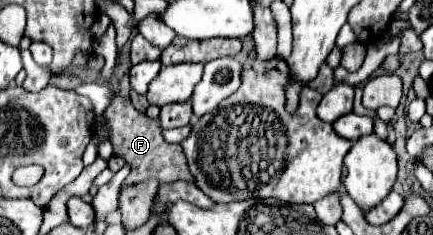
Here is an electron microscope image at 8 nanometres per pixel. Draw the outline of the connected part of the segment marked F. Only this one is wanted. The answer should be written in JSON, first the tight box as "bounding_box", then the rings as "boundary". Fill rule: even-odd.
{"bounding_box":[104,95,196,187],"boundary":[[[114,95],[110,99],[110,105],[104,111],[104,127],[108,129],[108,139],[114,147],[114,155],[122,157],[126,165],[130,167],[130,175],[124,179],[124,187],[136,185],[146,181],[148,177],[156,177],[160,185],[174,183],[174,181],[188,181],[196,183],[188,169],[188,161],[184,155],[184,149],[180,145],[172,145],[164,141],[162,131],[158,127],[158,119],[148,119],[146,115],[138,113],[136,107],[128,97]]]}

